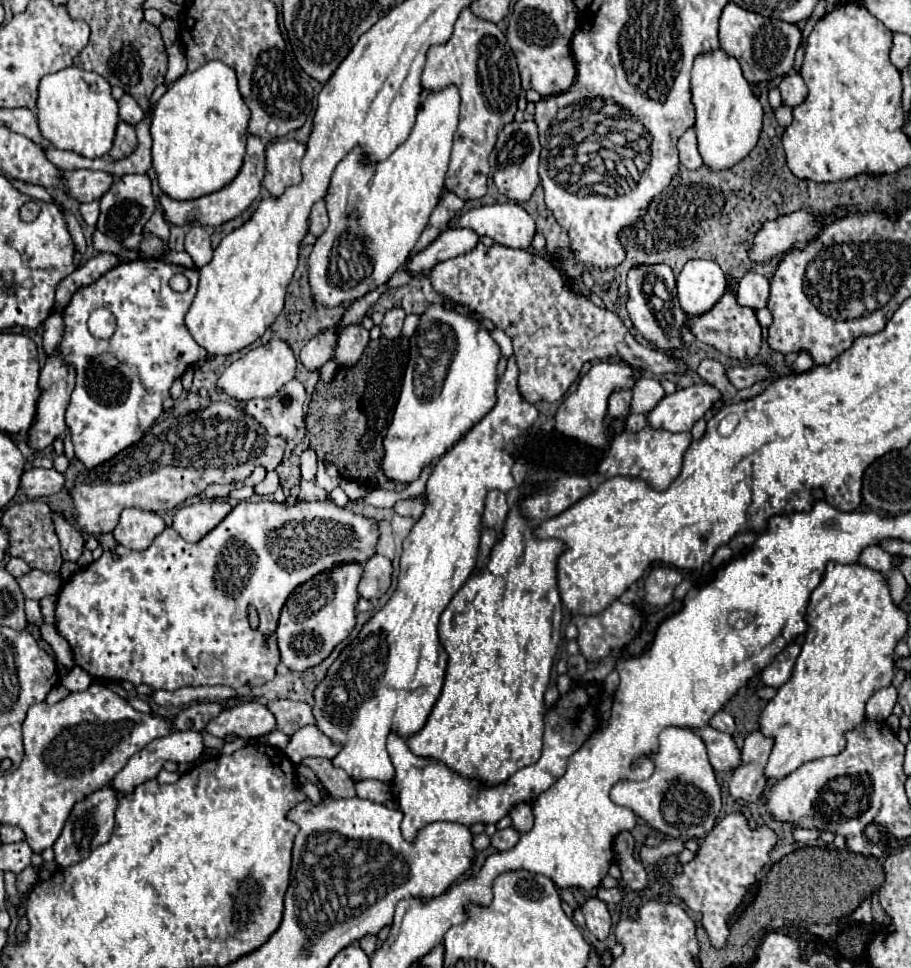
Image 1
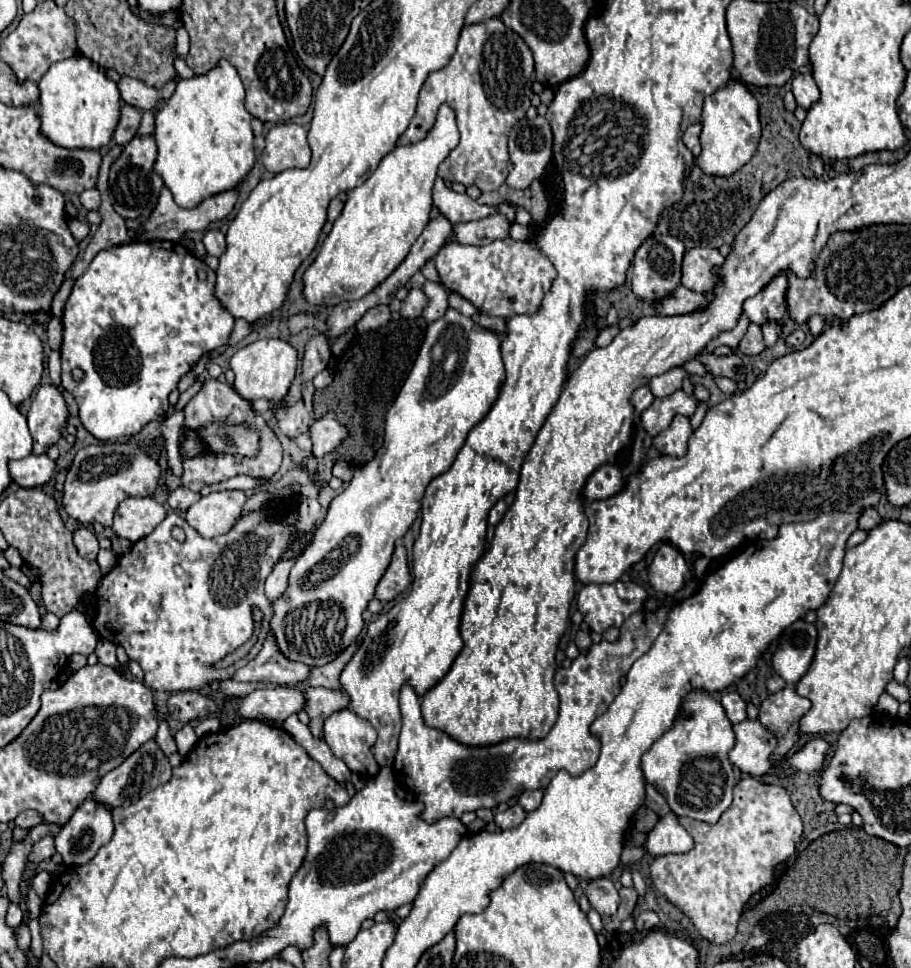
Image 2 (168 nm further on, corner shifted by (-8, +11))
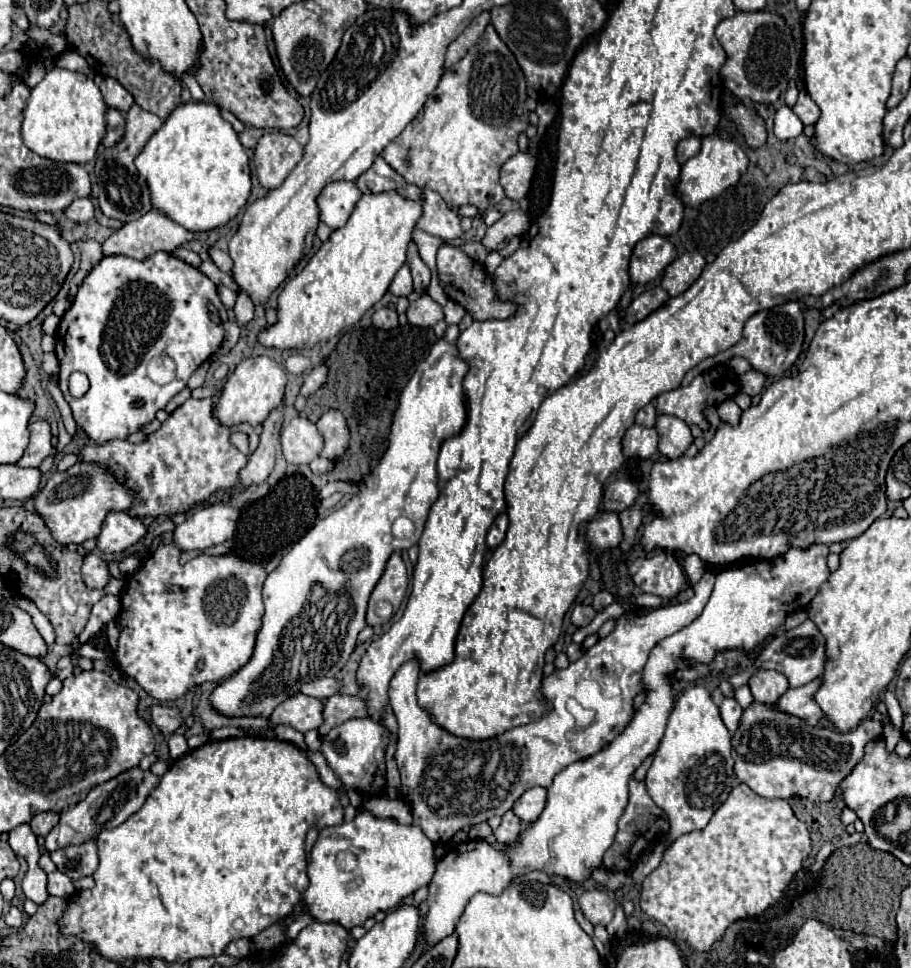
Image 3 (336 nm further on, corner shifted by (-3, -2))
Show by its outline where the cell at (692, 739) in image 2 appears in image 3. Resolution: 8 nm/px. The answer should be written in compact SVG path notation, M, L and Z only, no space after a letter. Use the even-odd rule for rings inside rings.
M691 686L675 702L665 736L661 738L655 760L645 776L649 796L661 810L665 810L671 822L671 828L665 834L665 846L681 834L707 826L715 810L731 792L731 778L731 734L721 720L719 706L711 700L705 686Z

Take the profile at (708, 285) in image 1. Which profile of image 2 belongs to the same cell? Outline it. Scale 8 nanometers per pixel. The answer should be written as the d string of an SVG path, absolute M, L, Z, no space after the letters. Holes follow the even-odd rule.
M694 247L686 251L682 263L682 285L698 293L714 289L720 283L714 269L724 265L724 261L726 259L714 247Z

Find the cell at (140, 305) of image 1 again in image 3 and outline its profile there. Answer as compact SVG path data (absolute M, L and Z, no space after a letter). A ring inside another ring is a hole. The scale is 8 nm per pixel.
M157 252L145 260L133 260L127 256L105 256L83 280L73 306L61 318L61 324L55 334L55 354L59 358L59 386L65 400L73 408L73 416L79 428L83 428L91 440L97 444L121 438L137 432L143 424L155 420L155 412L165 408L167 402L187 386L189 376L211 356L215 354L225 338L223 324L227 322L227 310L219 300L217 286L195 266L175 258L167 252ZM209 304L217 308L219 324L211 320ZM155 356L169 356L177 364L175 378L159 386L147 376L147 364ZM71 372L85 372L89 376L89 390L81 398L69 394L67 382ZM135 400L143 400L141 408L135 408Z

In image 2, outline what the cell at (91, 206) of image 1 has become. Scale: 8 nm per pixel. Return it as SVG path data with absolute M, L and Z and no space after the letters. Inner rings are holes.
M88 189L80 195L80 203L88 209L88 211L94 211L100 207L100 193L98 189Z

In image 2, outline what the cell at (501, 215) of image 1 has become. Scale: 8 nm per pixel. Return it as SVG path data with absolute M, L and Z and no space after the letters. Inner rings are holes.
M440 177L436 179L436 185L434 185L434 205L452 223L464 223L464 221L484 219L484 217L494 215L494 213L502 213L510 223L516 221L516 205L512 205L512 203L482 205L482 203L470 199L466 193L462 195L462 193L450 191Z

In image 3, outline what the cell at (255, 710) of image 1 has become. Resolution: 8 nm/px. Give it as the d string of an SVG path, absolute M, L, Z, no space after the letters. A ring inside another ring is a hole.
M295 694L293 698L285 700L271 716L271 726L287 724L299 732L309 732L323 724L323 700Z

